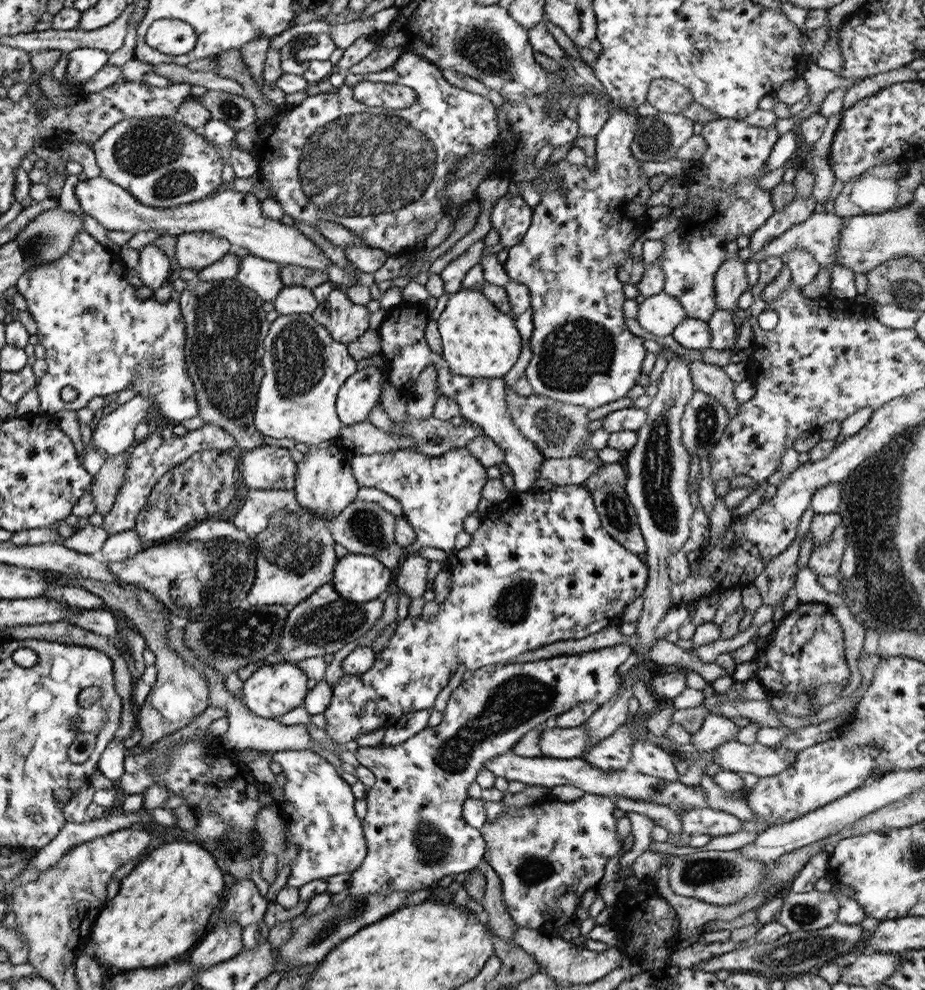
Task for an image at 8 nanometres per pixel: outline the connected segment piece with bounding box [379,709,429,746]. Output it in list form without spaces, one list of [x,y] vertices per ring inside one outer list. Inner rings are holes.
[[[423,709],[400,716],[397,721],[385,729],[384,739],[379,745],[395,746],[405,742],[426,727],[428,715],[428,709]]]

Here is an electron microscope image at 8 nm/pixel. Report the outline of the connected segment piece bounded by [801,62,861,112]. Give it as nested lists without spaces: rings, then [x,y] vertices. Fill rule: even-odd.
[[[813,62],[808,63],[806,72],[802,75],[802,80],[806,84],[807,93],[811,94],[809,103],[817,105],[817,111],[821,101],[829,91],[843,88],[849,90],[861,82],[861,79],[845,80],[835,75],[829,70],[819,68]]]

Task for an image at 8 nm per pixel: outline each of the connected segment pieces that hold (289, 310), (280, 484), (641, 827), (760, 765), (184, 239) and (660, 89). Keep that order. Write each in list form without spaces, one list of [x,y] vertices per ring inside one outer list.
[[[283,286],[283,289],[272,301],[274,309],[279,315],[283,314],[311,314],[318,303],[311,289],[301,286]]]
[[[261,445],[247,451],[239,452],[242,457],[243,482],[249,490],[291,490],[294,486],[296,462],[291,459],[287,447],[272,448]]]
[[[625,812],[625,816],[630,820],[630,833],[633,835],[633,844],[629,851],[624,852],[618,859],[619,873],[621,874],[632,862],[652,842],[650,830],[657,825],[657,822],[649,819],[647,816],[635,813]]]
[[[736,739],[716,746],[712,760],[722,770],[735,773],[750,773],[757,777],[775,776],[793,766],[795,750],[766,747],[759,743],[745,745]]]
[[[186,232],[176,235],[174,258],[179,268],[199,271],[232,250],[230,242],[208,232]]]
[[[659,78],[649,84],[646,101],[658,112],[682,114],[683,110],[693,102],[693,97],[689,90],[683,88],[681,84]]]

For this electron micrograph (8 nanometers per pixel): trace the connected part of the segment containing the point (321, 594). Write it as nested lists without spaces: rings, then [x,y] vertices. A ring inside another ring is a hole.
[[[325,583],[316,588],[304,601],[288,607],[289,614],[283,624],[276,652],[286,663],[333,654],[347,642],[356,640],[369,631],[381,616],[382,610],[383,601],[378,598],[365,603],[353,602],[341,598],[330,583]]]

